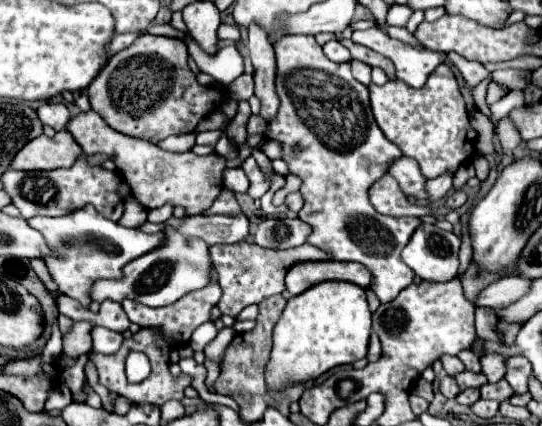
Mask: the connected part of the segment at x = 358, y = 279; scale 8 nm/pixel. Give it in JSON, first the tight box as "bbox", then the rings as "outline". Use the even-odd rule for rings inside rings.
{"bbox":[286,260,368,296],"outline":[[[324,260],[324,262],[296,262],[286,272],[286,290],[296,296],[310,288],[312,284],[324,282],[324,280],[344,280],[354,282],[362,288],[368,288],[368,270],[362,264],[356,262],[336,262],[336,260]]]}

